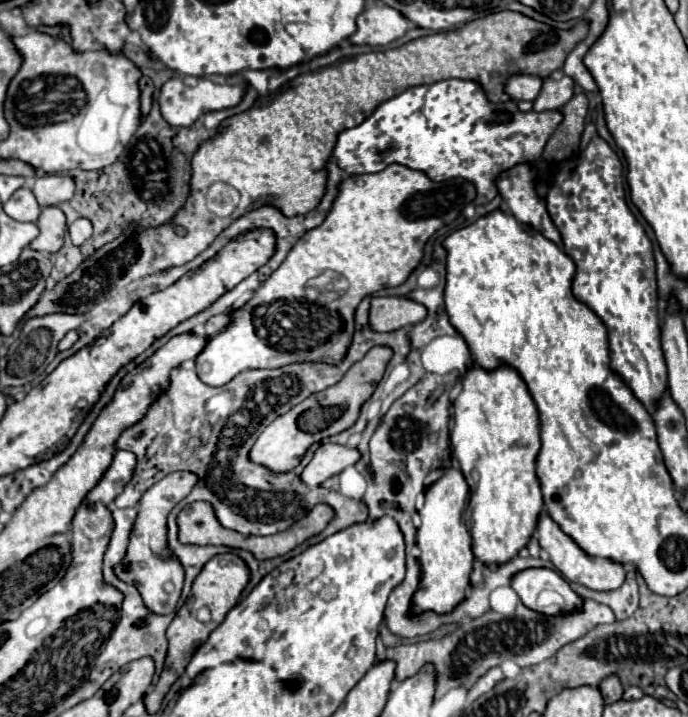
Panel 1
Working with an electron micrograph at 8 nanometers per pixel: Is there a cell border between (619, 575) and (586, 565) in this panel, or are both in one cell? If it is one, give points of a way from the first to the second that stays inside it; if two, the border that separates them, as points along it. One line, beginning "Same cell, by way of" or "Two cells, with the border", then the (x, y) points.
Same cell, by way of (603, 568)

